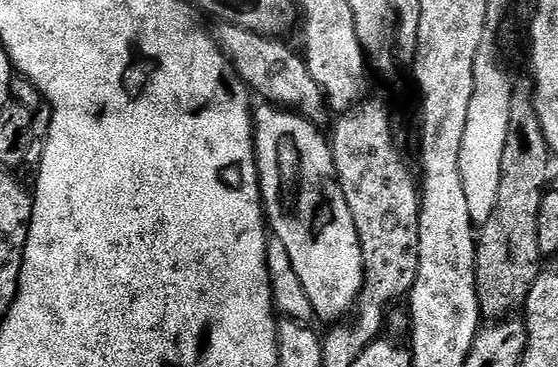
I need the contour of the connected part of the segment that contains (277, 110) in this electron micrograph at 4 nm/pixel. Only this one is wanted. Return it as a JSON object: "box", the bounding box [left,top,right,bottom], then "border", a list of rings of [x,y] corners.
{"box":[252,103,363,321],"border":[[[271,103],[260,105],[252,114],[254,155],[269,229],[288,252],[315,315],[339,321],[357,305],[363,288],[363,254],[355,220],[335,176],[329,141],[311,119]]]}

